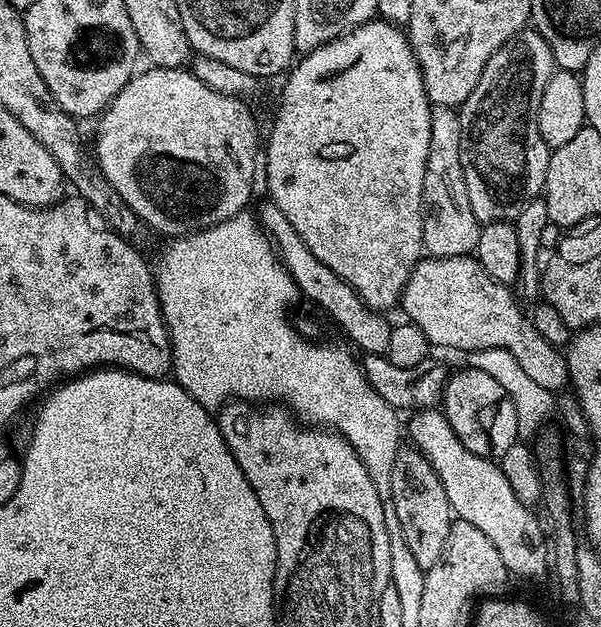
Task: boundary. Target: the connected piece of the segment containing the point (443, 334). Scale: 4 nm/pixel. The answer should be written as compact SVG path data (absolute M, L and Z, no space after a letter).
M472 255L458 257L421 258L404 286L399 306L404 307L403 318L422 329L429 344L453 347L456 351L481 351L504 347L514 353L514 361L542 389L559 393L570 383L568 360L557 348L551 347L534 329L531 318L520 312L516 299L503 283L494 281L486 269Z

